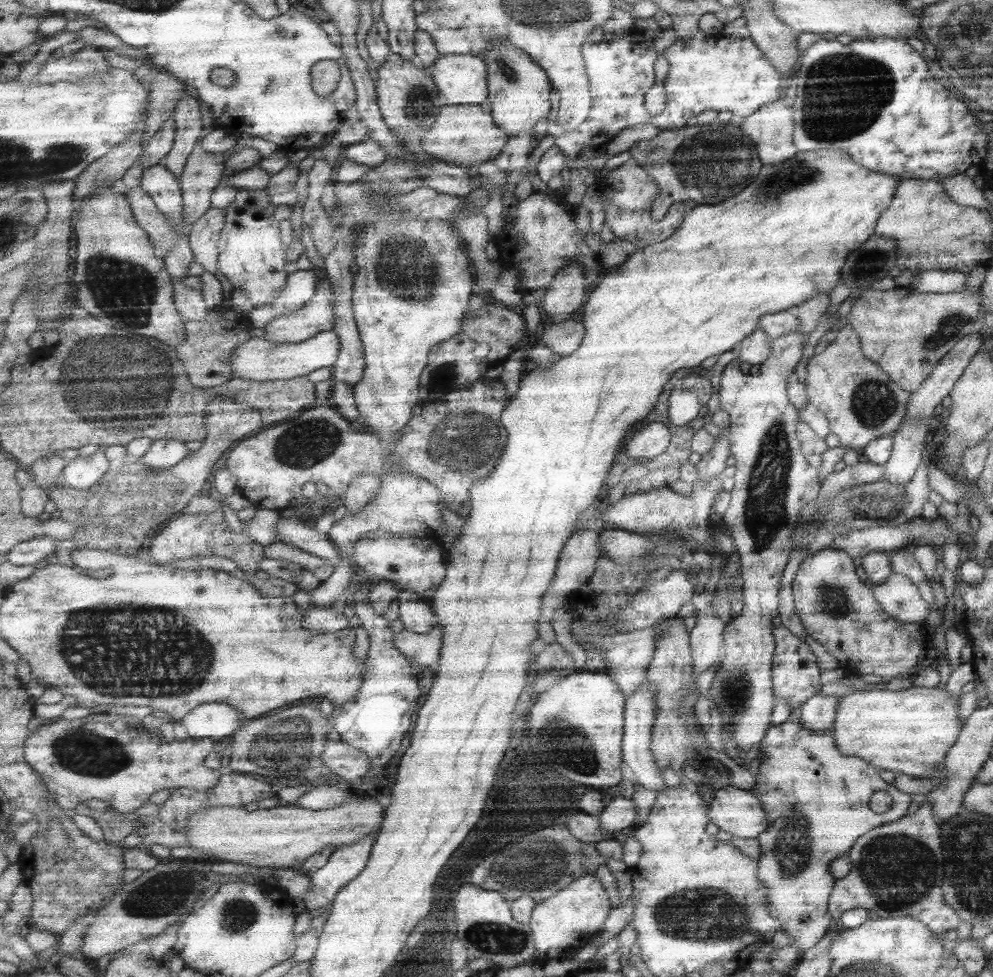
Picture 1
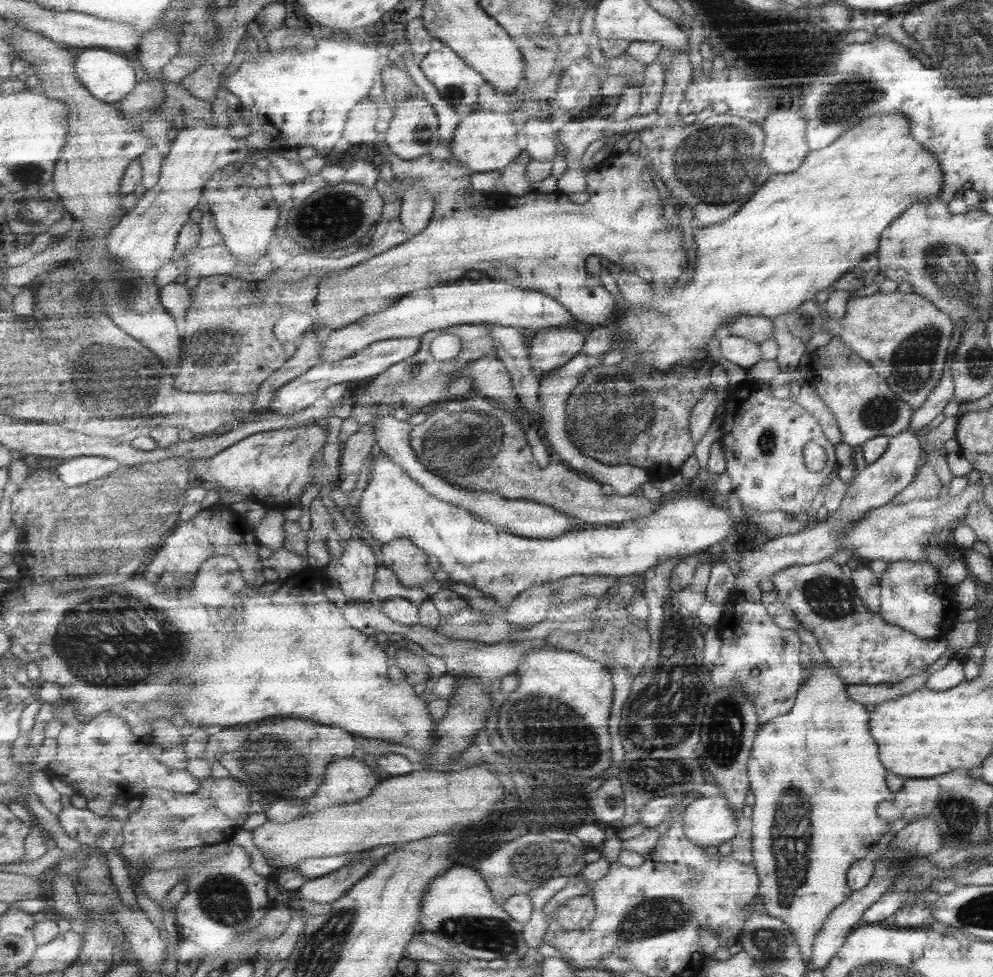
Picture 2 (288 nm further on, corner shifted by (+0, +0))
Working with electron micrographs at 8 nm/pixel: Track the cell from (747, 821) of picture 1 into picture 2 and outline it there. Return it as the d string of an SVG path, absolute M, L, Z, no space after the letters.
M723 796L699 798L685 810L685 830L697 846L721 848L739 832L739 818Z

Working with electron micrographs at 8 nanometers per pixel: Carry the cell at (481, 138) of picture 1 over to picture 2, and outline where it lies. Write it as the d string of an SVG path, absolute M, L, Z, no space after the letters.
M477 110L477 112L471 112L465 118L465 122L459 124L459 128L455 132L453 146L449 148L449 152L451 152L451 158L455 158L455 164L471 168L473 174L501 172L503 168L509 168L511 164L515 164L515 160L523 152L517 146L517 134L519 132L521 132L519 118L515 114Z

